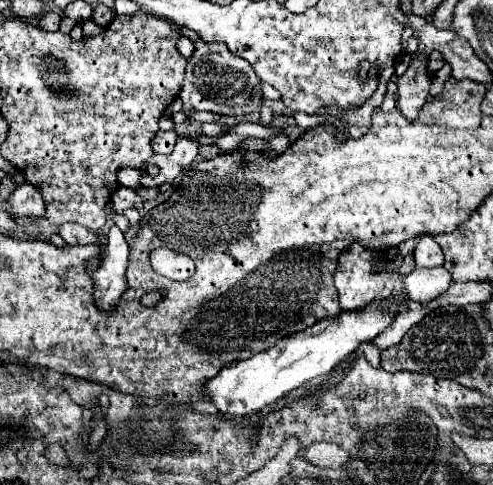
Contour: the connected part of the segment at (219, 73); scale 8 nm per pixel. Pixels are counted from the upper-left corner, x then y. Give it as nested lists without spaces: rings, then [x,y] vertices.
[[[204,40],[194,42],[194,54],[188,58],[184,86],[178,96],[184,104],[196,110],[210,110],[222,116],[242,116],[252,108],[260,108],[264,102],[262,88],[252,66],[248,66],[244,58],[236,58],[222,42],[208,44]]]

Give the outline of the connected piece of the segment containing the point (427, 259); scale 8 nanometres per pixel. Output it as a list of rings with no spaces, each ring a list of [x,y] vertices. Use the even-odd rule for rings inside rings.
[[[424,234],[424,236],[420,236],[420,242],[414,250],[414,260],[416,260],[418,268],[422,268],[422,266],[434,268],[434,266],[442,266],[444,254],[440,250],[440,244],[432,236]]]

